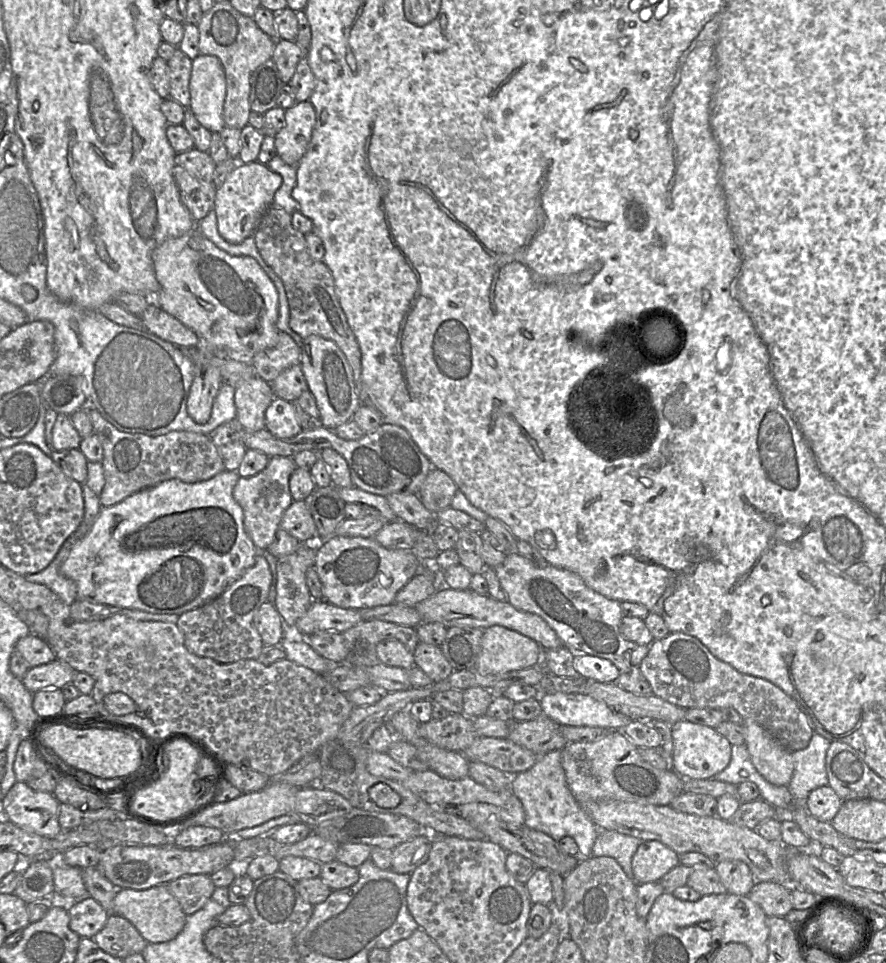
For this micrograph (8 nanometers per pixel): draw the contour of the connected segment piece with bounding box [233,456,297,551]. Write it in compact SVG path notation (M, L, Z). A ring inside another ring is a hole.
M272 456L267 466L252 477L240 477L233 489L233 497L243 510L244 528L259 551L273 542L285 510L293 502L289 479L297 466L291 457Z

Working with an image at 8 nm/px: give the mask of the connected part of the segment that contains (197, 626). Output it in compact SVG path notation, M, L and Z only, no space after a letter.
M259 553L255 564L219 597L181 614L176 625L184 635L187 648L200 657L211 658L222 664L257 659L264 644L253 624L253 618L260 606L268 601L271 579L268 562Z

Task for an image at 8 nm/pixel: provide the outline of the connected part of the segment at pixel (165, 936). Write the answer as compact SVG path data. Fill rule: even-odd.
M167 884L145 890L117 889L113 901L113 913L126 918L147 943L164 943L173 940L183 930L187 917Z

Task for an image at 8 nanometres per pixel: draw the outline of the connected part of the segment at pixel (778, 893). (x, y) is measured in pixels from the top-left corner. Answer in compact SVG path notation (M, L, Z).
M765 881L756 882L747 896L761 907L768 917L784 917L793 909L791 893L792 885Z

